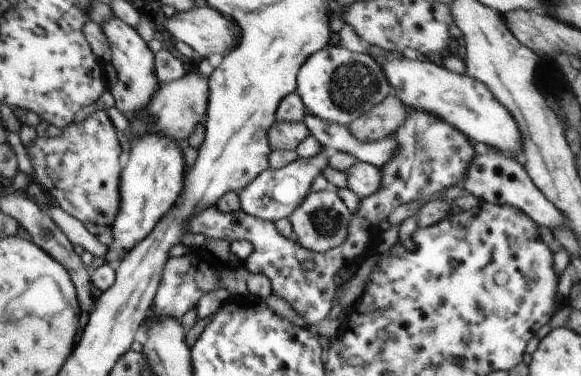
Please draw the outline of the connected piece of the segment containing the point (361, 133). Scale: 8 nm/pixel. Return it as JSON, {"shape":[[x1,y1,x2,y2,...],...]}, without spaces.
{"shape":[[392,93,387,95,381,104,353,120,348,124,348,128,357,140,378,141,394,135,403,126,409,116,409,109]]}

